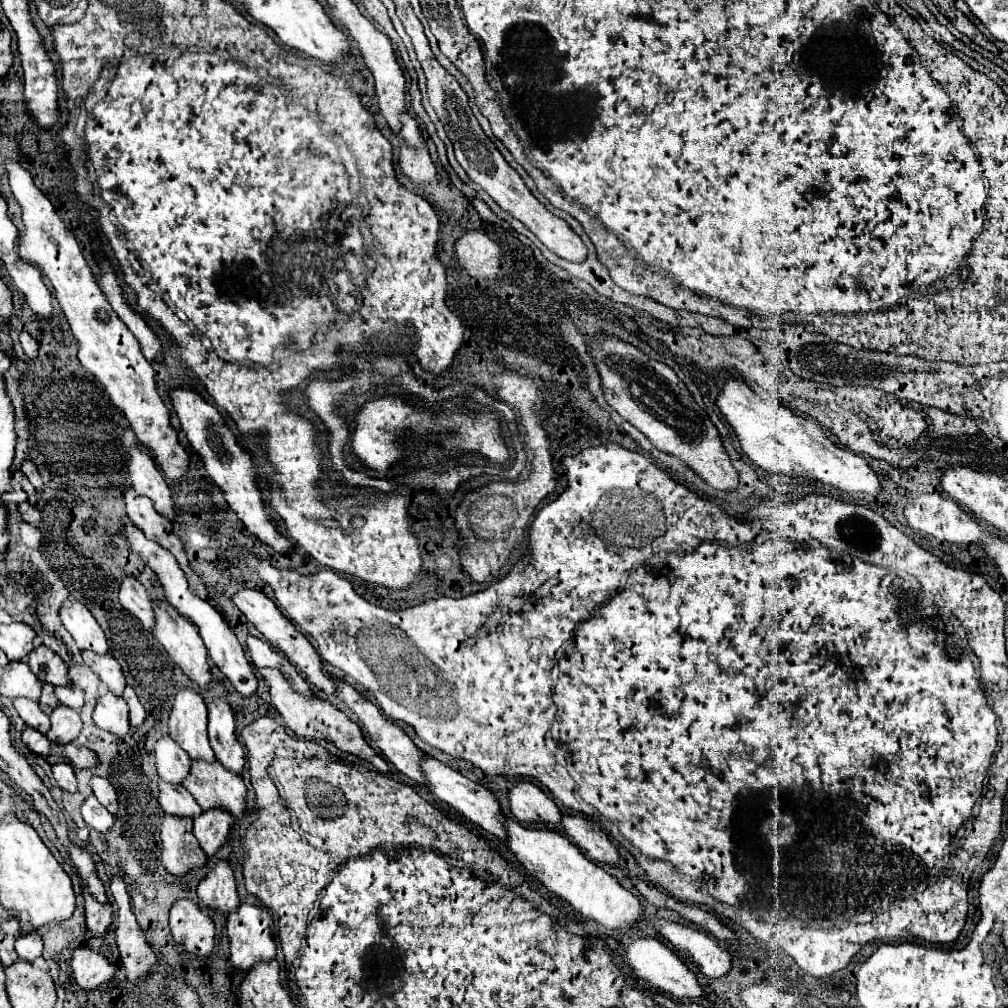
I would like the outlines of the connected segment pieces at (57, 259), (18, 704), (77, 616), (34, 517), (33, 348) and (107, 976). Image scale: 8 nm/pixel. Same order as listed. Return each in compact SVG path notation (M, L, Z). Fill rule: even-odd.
M8 162L6 168L10 172L12 194L22 206L22 220L26 226L26 232L20 240L20 256L26 262L36 264L50 278L60 308L64 310L68 324L80 344L78 358L82 366L98 378L112 404L124 412L136 438L150 450L154 462L162 468L164 476L174 482L182 482L190 466L190 456L182 448L178 432L170 424L170 410L164 406L162 398L156 392L154 368L150 366L150 362L144 360L136 338L130 330L124 328L116 312L102 296L74 234L60 220L52 202L34 186L30 172L26 172L16 162Z
M18 698L18 700L14 700L14 708L30 728L36 728L42 734L46 734L50 730L50 718L40 710L36 700Z
M74 602L70 608L62 608L60 618L62 618L66 630L76 640L76 646L80 650L92 650L96 654L108 652L108 642L106 642L104 632L84 604Z
M24 500L24 502L18 504L18 512L20 512L20 516L22 516L24 522L28 522L28 524L32 524L32 526L38 526L38 522L40 522L40 512L38 512L28 500Z
M28 332L20 334L20 344L22 344L24 354L28 356L28 360L34 360L38 356L38 342Z
M78 948L72 956L74 980L82 990L94 990L106 986L112 980L114 966L98 952L90 948Z

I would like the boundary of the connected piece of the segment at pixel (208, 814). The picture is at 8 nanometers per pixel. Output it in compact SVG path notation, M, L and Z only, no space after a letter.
M206 810L198 816L198 820L194 820L194 836L208 858L212 858L228 842L232 826L234 818L224 810Z

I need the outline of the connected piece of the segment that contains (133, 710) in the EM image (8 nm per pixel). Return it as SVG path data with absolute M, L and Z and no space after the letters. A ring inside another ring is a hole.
M126 686L126 690L124 690L122 698L126 700L126 704L128 704L128 708L130 708L130 724L132 724L132 728L140 726L140 724L144 722L146 712L144 712L144 708L142 708L142 704L140 704L140 700L138 700L136 692L134 692L130 686Z

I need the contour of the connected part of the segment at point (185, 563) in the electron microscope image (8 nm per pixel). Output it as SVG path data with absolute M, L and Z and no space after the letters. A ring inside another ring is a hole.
M128 490L126 496L124 496L124 502L126 502L126 512L128 512L128 518L134 522L136 528L140 528L144 532L146 538L158 542L162 548L166 548L170 554L176 556L180 568L184 570L186 578L188 578L188 584L190 584L190 590L196 592L202 600L210 602L214 608L218 608L218 604L210 598L204 582L194 574L194 570L190 568L190 560L184 552L184 546L180 542L180 538L174 534L172 530L172 522L162 518L156 510L154 510L154 504L150 504L150 500L138 496L134 490Z

